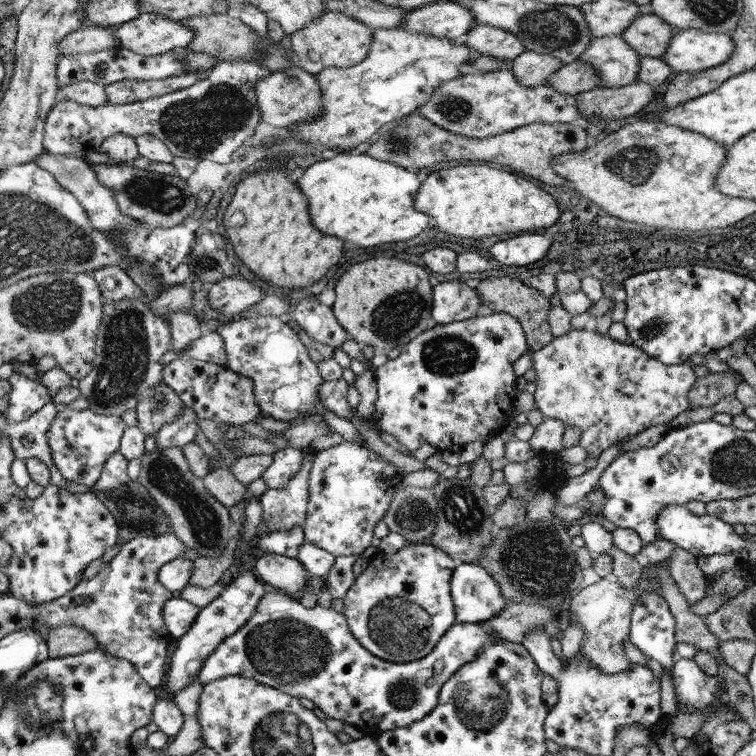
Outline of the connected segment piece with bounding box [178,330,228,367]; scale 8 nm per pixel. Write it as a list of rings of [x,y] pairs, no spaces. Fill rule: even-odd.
[[[216,330],[211,333],[204,333],[188,350],[178,353],[182,360],[206,361],[216,363],[220,366],[228,366],[227,352],[223,336]]]

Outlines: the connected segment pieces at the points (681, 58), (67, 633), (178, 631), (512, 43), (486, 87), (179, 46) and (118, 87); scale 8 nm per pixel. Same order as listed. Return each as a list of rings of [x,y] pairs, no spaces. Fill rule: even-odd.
[[[680,30],[669,40],[662,60],[676,74],[697,73],[723,63],[732,54],[731,35]]]
[[[76,625],[51,628],[46,642],[49,656],[53,659],[68,655],[82,655],[97,649],[96,636],[90,634],[84,627]]]
[[[182,597],[169,601],[164,608],[164,618],[169,633],[173,634],[176,640],[184,636],[197,620],[198,613],[200,608]]]
[[[480,23],[467,32],[464,45],[477,56],[492,56],[506,62],[513,61],[525,50],[520,39],[511,32]]]
[[[501,67],[482,75],[463,74],[441,82],[418,112],[435,125],[468,138],[496,136],[532,123],[581,122],[577,96],[560,94],[550,85],[522,86],[511,69]]]
[[[140,13],[136,18],[114,28],[120,46],[147,57],[188,49],[196,32],[182,22],[162,15]]]
[[[186,73],[165,79],[139,81],[124,79],[105,87],[107,102],[113,105],[125,105],[161,97],[180,89],[187,89],[196,81],[208,76],[206,73]]]

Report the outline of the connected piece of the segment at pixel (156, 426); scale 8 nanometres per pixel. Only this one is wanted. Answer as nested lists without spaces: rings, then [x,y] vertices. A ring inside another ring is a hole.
[[[162,382],[161,385],[156,385],[145,393],[135,408],[138,417],[137,426],[146,438],[155,437],[164,425],[174,422],[181,415],[183,406],[183,402],[177,399],[174,390]]]

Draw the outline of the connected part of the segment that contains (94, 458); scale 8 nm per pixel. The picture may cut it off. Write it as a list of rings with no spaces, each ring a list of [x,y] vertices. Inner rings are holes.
[[[70,406],[60,407],[47,432],[53,463],[66,481],[92,488],[98,482],[106,461],[118,452],[126,429],[122,417],[99,415],[90,408],[76,411]]]

